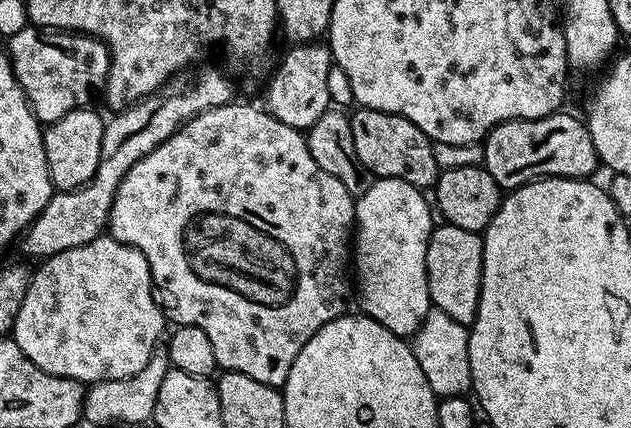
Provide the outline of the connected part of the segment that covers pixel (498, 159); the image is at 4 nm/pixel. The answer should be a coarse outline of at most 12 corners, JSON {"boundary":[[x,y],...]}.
{"boundary":[[565,110],[485,135],[502,190],[599,168],[584,119]]}

